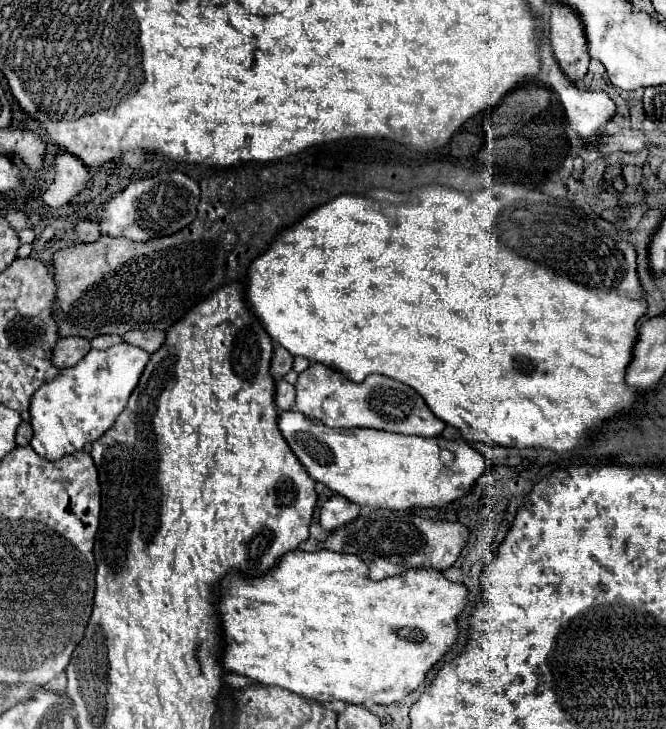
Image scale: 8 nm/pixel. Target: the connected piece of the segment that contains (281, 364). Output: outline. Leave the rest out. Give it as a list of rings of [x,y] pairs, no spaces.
[[[277,346],[271,360],[271,374],[274,378],[281,379],[291,368],[293,368],[293,356],[283,346]]]

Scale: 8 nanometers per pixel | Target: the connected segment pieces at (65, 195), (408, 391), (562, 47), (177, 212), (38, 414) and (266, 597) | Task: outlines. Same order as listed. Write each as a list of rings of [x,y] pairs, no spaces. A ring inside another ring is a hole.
[[[67,152],[55,156],[55,180],[49,190],[41,196],[49,208],[61,208],[75,194],[83,192],[91,184],[91,174],[83,162]]]
[[[315,362],[299,374],[295,388],[295,408],[305,416],[323,422],[329,428],[377,428],[415,436],[441,436],[445,428],[445,424],[433,416],[425,400],[413,388],[387,376],[373,374],[357,384],[349,380],[343,372]]]
[[[563,4],[551,6],[549,42],[561,72],[565,72],[565,76],[573,84],[579,84],[587,74],[589,54],[581,20],[577,18],[577,14],[573,14],[569,6]]]
[[[163,172],[153,178],[129,184],[121,194],[105,204],[99,220],[101,236],[129,238],[131,242],[147,242],[153,238],[169,236],[195,220],[199,204],[199,184],[181,172]]]
[[[115,344],[107,350],[89,350],[89,354],[85,354],[85,358],[81,358],[81,362],[77,362],[77,366],[73,368],[65,368],[61,370],[61,374],[57,378],[53,378],[53,382],[45,382],[45,386],[41,386],[41,390],[37,390],[37,394],[33,394],[31,398],[31,406],[29,406],[29,414],[31,414],[31,428],[33,428],[33,438],[31,438],[31,448],[47,460],[59,460],[65,454],[73,454],[83,450],[85,444],[95,442],[97,438],[101,438],[101,434],[105,434],[105,430],[109,430],[117,416],[123,412],[133,388],[137,386],[137,380],[145,368],[149,360],[149,354],[137,346],[131,344]]]
[[[293,550],[279,558],[279,562],[261,576],[249,578],[247,574],[229,574],[225,582],[221,582],[221,592],[217,590],[217,614],[221,618],[221,666],[225,670],[231,670],[235,674],[247,676],[255,682],[267,684],[267,686],[279,686],[285,690],[291,690],[295,694],[301,694],[309,700],[317,702],[329,702],[329,700],[345,700],[349,704],[365,704],[365,702],[375,702],[375,704],[393,704],[403,700],[407,694],[417,690],[417,686],[423,682],[427,670],[449,650],[449,646],[457,638],[457,624],[455,618],[457,614],[465,608],[467,602],[467,590],[463,584],[455,584],[443,578],[439,570],[407,570],[403,576],[393,576],[381,582],[373,582],[367,578],[367,566],[357,558],[349,554],[337,554],[329,550],[317,550],[317,552],[303,552],[303,550]]]

